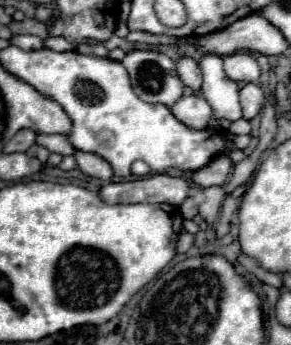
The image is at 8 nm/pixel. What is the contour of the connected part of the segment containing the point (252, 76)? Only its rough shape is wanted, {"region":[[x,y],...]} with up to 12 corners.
{"region":[[247,52],[225,56],[227,78],[245,84],[261,76]]}

